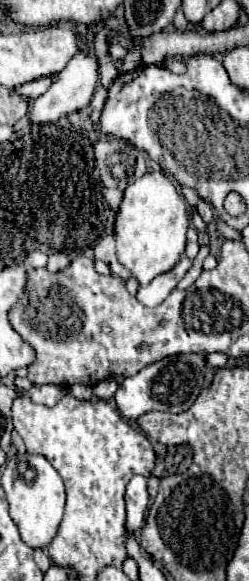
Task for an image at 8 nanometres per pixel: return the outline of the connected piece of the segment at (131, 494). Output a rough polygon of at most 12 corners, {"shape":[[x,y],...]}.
{"shape":[[135,475],[125,493],[127,531],[145,521],[147,477]]}

